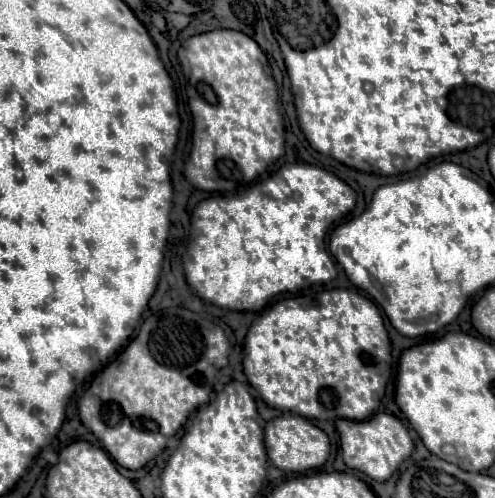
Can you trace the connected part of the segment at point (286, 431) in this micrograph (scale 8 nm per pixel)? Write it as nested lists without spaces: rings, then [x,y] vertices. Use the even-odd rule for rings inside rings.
[[[283,414],[269,420],[265,426],[265,448],[271,464],[287,472],[307,472],[323,466],[329,458],[327,434],[299,414]]]

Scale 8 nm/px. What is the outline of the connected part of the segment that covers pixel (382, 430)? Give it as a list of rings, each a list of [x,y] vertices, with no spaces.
[[[379,412],[363,422],[337,420],[335,428],[337,428],[339,440],[341,440],[343,462],[349,468],[363,472],[377,482],[385,482],[399,468],[399,464],[403,460],[407,460],[413,452],[413,440],[409,438],[407,428],[401,424],[399,418],[385,414],[385,412]]]

